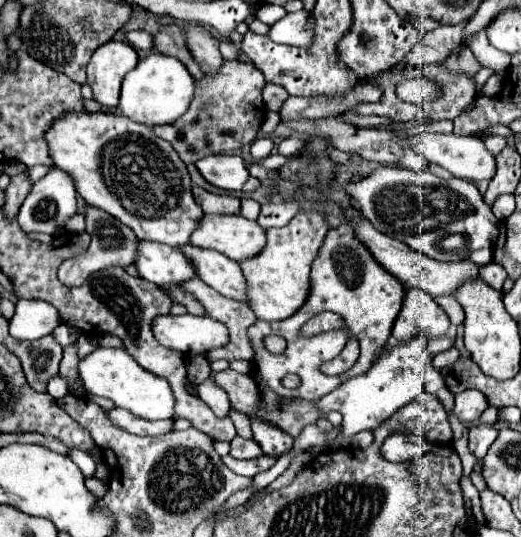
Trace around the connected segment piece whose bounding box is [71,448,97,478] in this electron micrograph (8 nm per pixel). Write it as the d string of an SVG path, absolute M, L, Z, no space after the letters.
M73 448L71 452L73 452L71 460L79 466L79 470L83 472L83 476L85 476L85 478L93 478L93 476L95 476L95 468L97 468L95 460L93 460L89 454L81 452L81 450L75 450L75 448Z

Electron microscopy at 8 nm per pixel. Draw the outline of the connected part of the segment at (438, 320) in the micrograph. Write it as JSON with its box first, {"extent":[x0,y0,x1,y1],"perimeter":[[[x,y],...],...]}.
{"extent":[391,288,449,342],"perimeter":[[[411,288],[405,292],[403,306],[399,316],[395,318],[391,336],[397,342],[401,342],[409,340],[409,336],[415,336],[421,330],[427,330],[429,338],[437,338],[447,328],[449,328],[449,318],[437,306],[437,302],[421,288]]]}

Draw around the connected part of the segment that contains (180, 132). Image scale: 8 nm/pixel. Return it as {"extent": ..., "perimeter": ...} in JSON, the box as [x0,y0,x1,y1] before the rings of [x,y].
{"extent":[151,62,267,164],"perimeter":[[[225,62],[217,74],[205,74],[201,80],[195,80],[195,84],[195,96],[189,110],[173,124],[151,128],[155,136],[167,140],[175,148],[185,164],[197,162],[209,154],[237,150],[257,138],[267,110],[261,98],[265,78],[253,64]]]}

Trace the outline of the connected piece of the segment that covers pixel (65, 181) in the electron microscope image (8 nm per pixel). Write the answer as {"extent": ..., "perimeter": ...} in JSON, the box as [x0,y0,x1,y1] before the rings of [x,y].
{"extent":[17,166,77,234],"perimeter":[[[53,166],[51,172],[45,178],[41,178],[37,184],[33,184],[33,190],[25,198],[17,218],[19,218],[19,226],[25,232],[55,234],[75,214],[77,214],[77,188],[75,188],[75,180],[71,176],[67,176],[63,170]]]}

